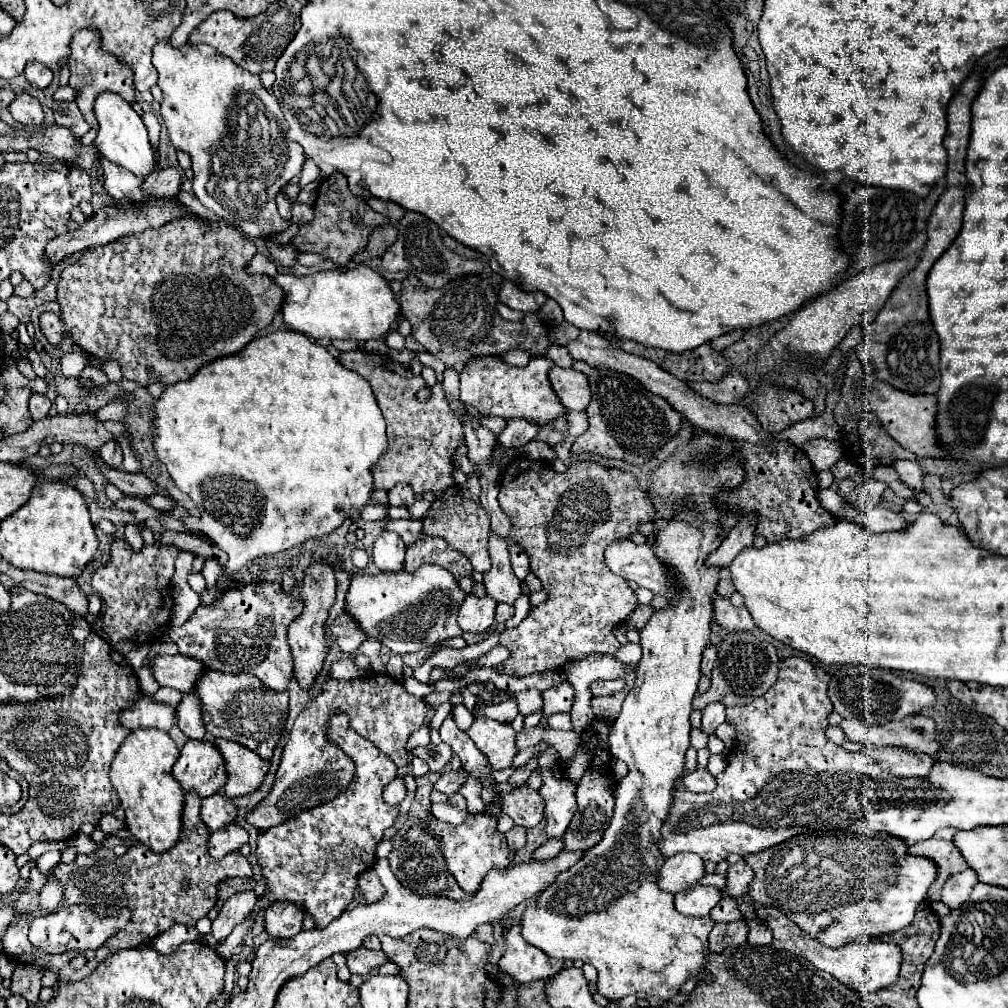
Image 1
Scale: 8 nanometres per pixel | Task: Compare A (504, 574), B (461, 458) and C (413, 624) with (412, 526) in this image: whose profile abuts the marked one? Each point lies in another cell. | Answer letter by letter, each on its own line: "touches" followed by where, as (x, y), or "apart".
A: apart
B: apart
C: apart

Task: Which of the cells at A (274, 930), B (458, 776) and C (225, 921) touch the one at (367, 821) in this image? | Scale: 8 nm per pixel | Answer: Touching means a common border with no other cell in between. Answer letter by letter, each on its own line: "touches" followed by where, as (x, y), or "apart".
A: touches (289, 902)
B: apart
C: touches (241, 921)

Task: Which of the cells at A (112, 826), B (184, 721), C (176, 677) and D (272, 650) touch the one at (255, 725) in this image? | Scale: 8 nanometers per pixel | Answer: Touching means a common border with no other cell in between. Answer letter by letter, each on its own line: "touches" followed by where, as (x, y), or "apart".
A: apart
B: touches (201, 712)
C: touches (199, 678)
D: touches (249, 674)

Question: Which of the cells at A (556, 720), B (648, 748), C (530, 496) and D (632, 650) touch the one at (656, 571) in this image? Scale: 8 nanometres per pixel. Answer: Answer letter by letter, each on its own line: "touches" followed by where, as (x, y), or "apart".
A: apart
B: touches (663, 566)
C: touches (607, 565)
D: apart

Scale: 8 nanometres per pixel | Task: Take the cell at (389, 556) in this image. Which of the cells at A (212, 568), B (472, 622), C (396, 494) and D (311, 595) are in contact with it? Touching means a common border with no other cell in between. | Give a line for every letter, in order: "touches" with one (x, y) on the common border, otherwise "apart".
A: apart
B: apart
C: apart
D: apart

